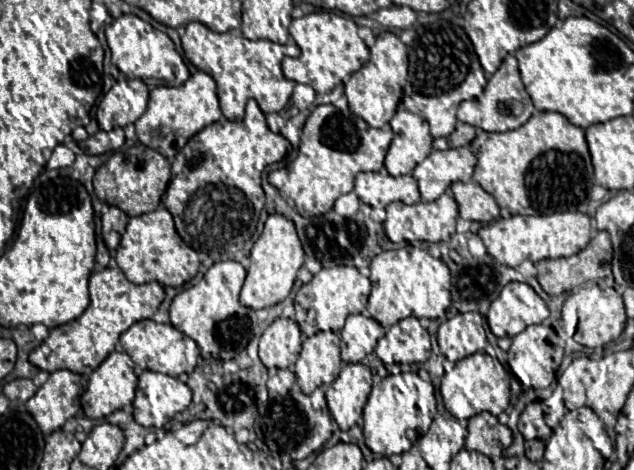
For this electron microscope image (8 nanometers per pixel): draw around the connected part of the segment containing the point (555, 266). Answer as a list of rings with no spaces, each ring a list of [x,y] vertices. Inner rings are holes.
[[[598,232],[584,250],[580,250],[578,254],[574,254],[570,258],[540,260],[536,264],[536,268],[538,268],[536,278],[538,278],[540,286],[544,288],[544,292],[550,294],[550,296],[558,296],[562,292],[568,292],[568,290],[576,288],[576,286],[582,286],[586,282],[596,282],[597,280],[602,280],[602,278],[607,278],[608,281],[611,280],[611,285],[614,285],[611,261],[612,244],[610,244],[610,236],[608,236],[608,232]]]

